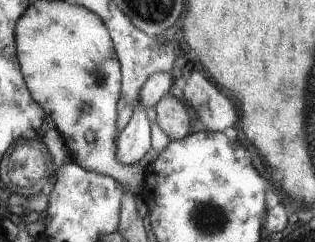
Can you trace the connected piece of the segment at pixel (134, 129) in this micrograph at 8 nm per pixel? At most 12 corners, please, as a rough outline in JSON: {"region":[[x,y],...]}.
{"region":[[137,103],[116,137],[119,164],[135,165],[154,127]]}

